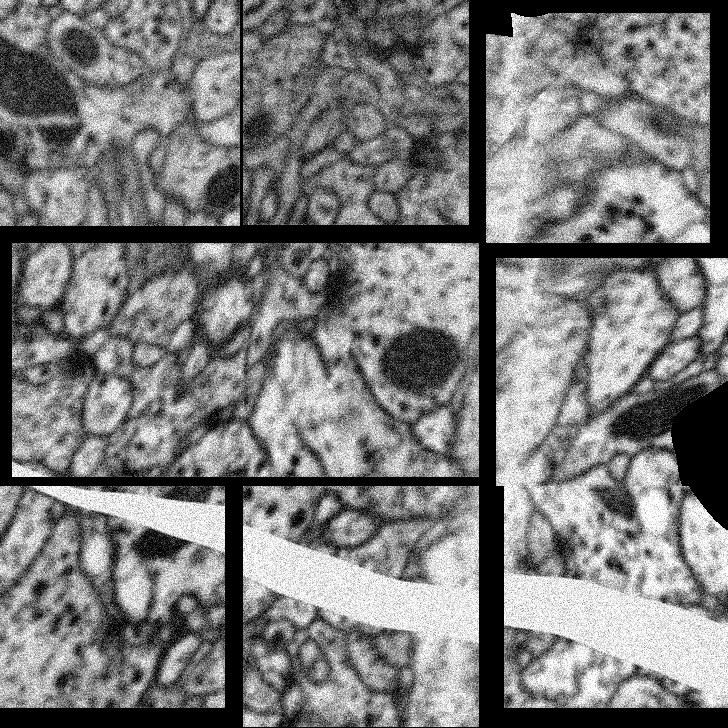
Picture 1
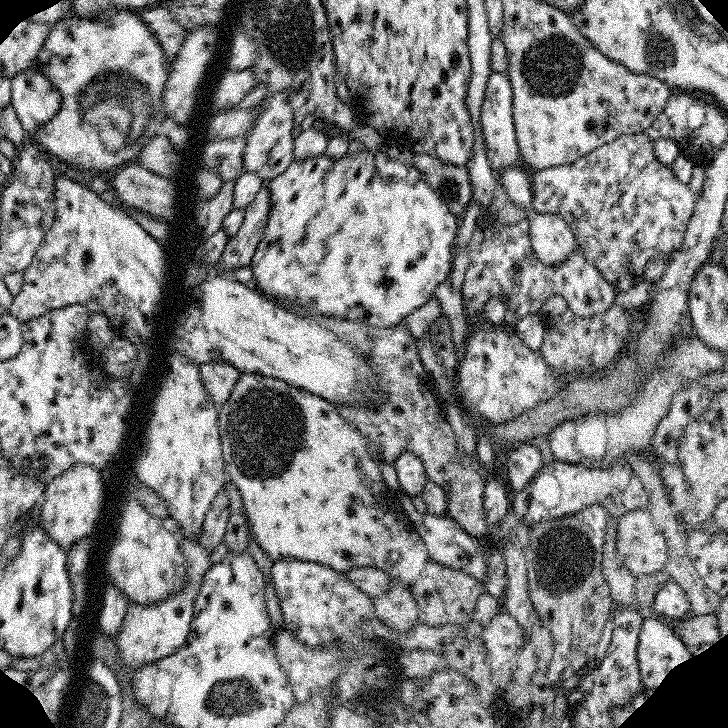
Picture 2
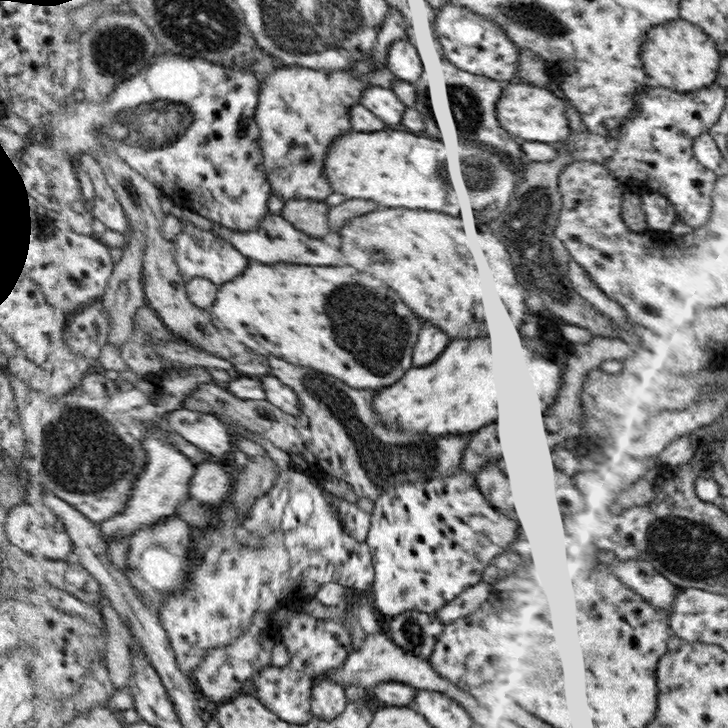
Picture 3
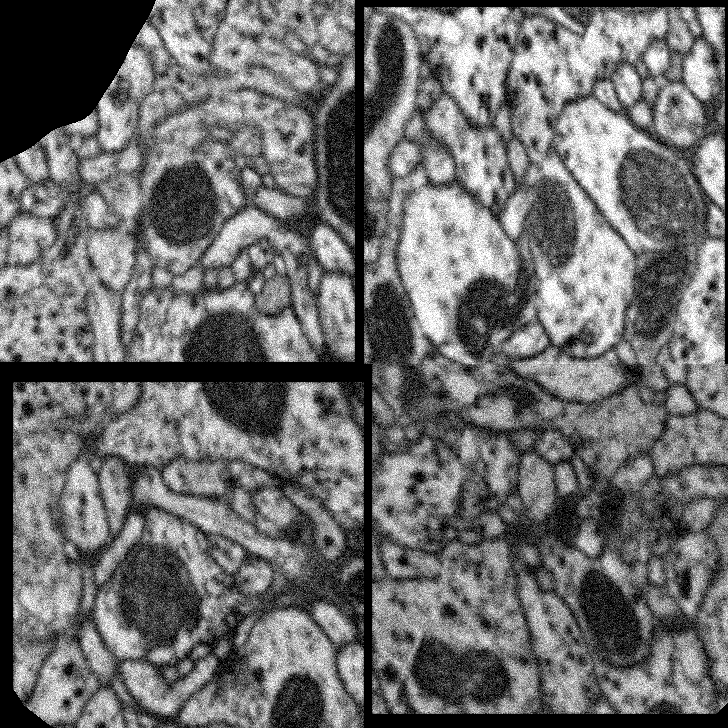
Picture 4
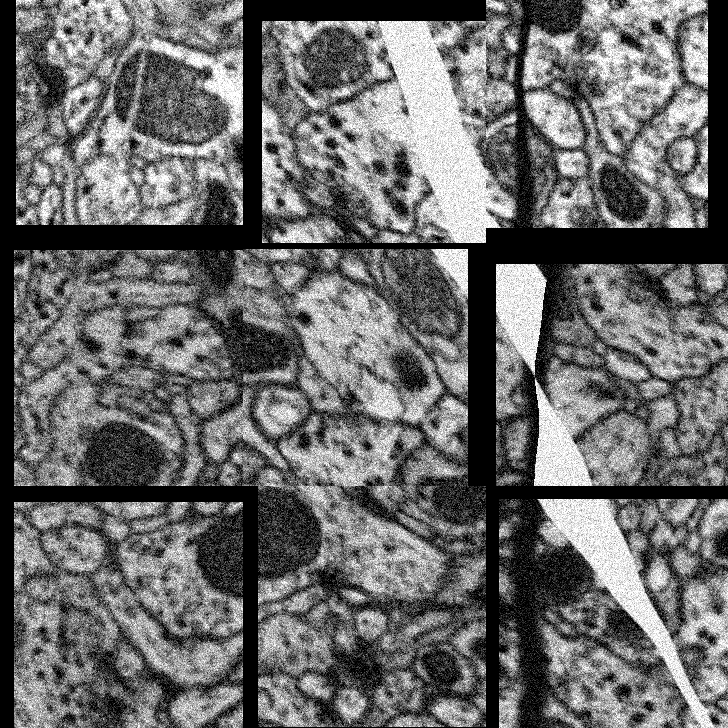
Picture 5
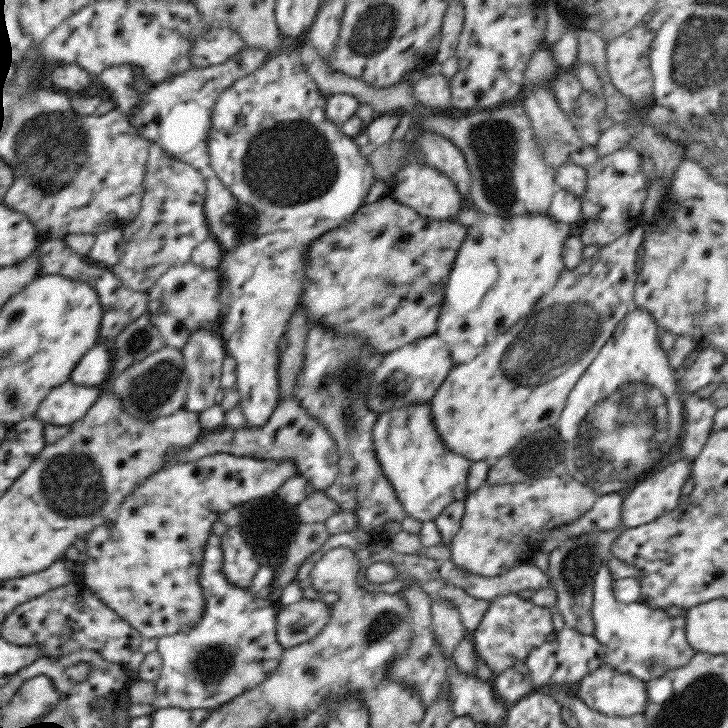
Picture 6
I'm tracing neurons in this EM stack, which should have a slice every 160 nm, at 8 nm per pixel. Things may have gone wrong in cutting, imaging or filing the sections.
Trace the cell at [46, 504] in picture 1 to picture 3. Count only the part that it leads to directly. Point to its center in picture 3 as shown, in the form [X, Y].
[443, 712]

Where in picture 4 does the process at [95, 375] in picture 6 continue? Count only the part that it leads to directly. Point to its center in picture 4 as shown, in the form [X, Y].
[342, 629]

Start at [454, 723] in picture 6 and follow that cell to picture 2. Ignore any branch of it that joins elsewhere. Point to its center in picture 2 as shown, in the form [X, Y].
[97, 256]

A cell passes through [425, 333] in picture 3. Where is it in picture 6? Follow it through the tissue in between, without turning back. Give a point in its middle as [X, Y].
[411, 376]

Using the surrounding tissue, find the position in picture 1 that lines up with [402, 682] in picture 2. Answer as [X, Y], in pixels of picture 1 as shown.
[440, 147]

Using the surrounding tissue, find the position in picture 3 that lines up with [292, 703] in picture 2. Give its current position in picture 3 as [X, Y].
[127, 153]

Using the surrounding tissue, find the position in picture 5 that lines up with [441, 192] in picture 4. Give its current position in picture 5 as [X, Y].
[295, 283]

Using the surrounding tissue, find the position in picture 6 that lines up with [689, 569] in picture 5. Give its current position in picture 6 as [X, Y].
[268, 604]

